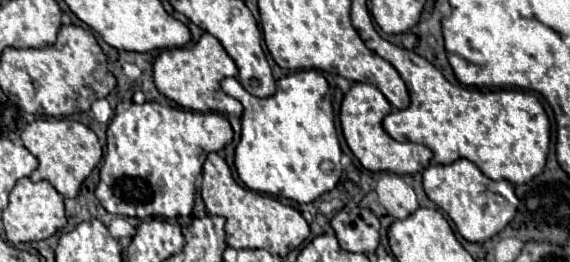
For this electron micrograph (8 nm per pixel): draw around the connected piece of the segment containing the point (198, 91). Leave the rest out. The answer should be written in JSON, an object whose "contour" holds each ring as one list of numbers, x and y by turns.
{"contour":[[205,33,201,41,195,43,195,47,185,47,185,49,179,47,179,49,163,51,153,63,153,79,155,79,159,93,173,99,183,109,203,111,203,113,217,111,223,115,241,117,243,105,237,99,223,93,221,89,221,79,235,77,235,75,237,75,235,61,227,55,223,45,209,33]]}

